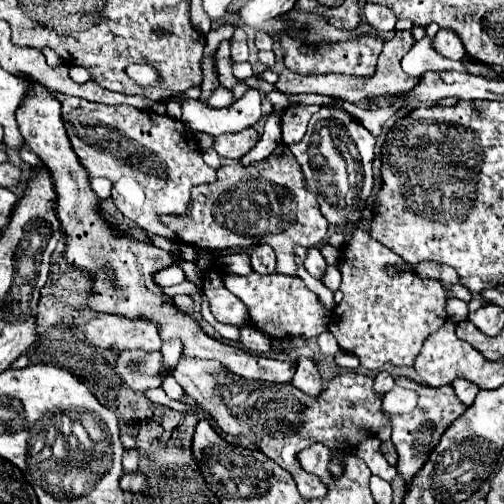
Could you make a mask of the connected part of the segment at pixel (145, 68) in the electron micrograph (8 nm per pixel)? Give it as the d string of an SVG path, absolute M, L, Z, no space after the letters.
M129 64L126 68L126 74L129 78L133 78L133 80L137 80L139 84L145 84L145 86L153 86L153 84L157 84L157 80L159 80L157 72L155 72L153 66L149 66L149 64Z

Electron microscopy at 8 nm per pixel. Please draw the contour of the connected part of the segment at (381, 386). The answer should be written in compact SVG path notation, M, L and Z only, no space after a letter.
M383 370L383 372L379 372L373 380L375 380L375 390L377 390L377 394L379 394L379 396L385 396L385 394L395 386L393 378L391 378L391 376L389 376L389 372L385 372L385 370Z

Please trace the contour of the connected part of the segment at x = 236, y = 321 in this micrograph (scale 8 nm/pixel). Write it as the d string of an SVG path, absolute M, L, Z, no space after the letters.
M209 270L203 292L207 294L211 312L219 322L233 324L237 328L243 328L249 324L249 314L245 304L223 286L223 272Z

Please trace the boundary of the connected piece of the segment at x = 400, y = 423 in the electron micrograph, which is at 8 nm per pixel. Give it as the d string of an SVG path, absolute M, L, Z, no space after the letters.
M397 378L395 380L399 386L403 388L411 388L417 392L419 396L419 402L417 402L417 408L409 414L403 414L403 416L393 416L391 418L391 424L393 424L393 436L391 436L391 442L395 444L395 450L397 450L397 472L399 476L405 480L407 488L411 488L411 482L413 482L413 476L425 466L425 462L429 460L429 454L433 452L433 448L439 444L443 432L451 426L453 420L457 420L465 410L467 406L461 404L453 392L451 386L441 386L441 388L427 388L427 386L421 386L413 380L407 380L407 378Z

